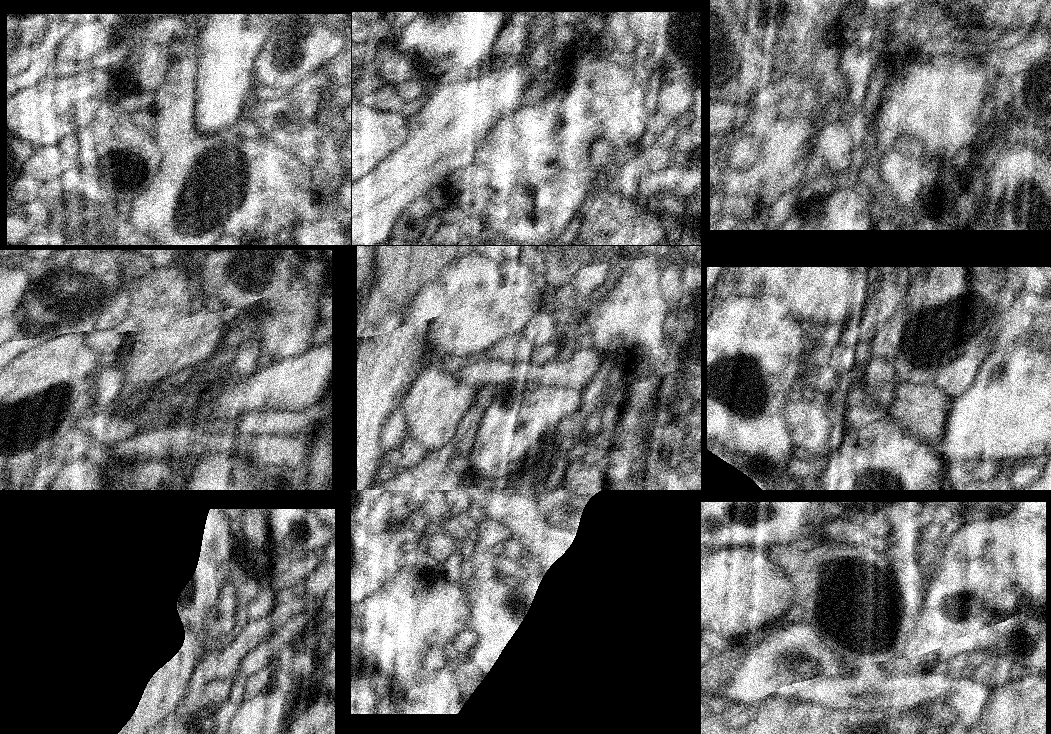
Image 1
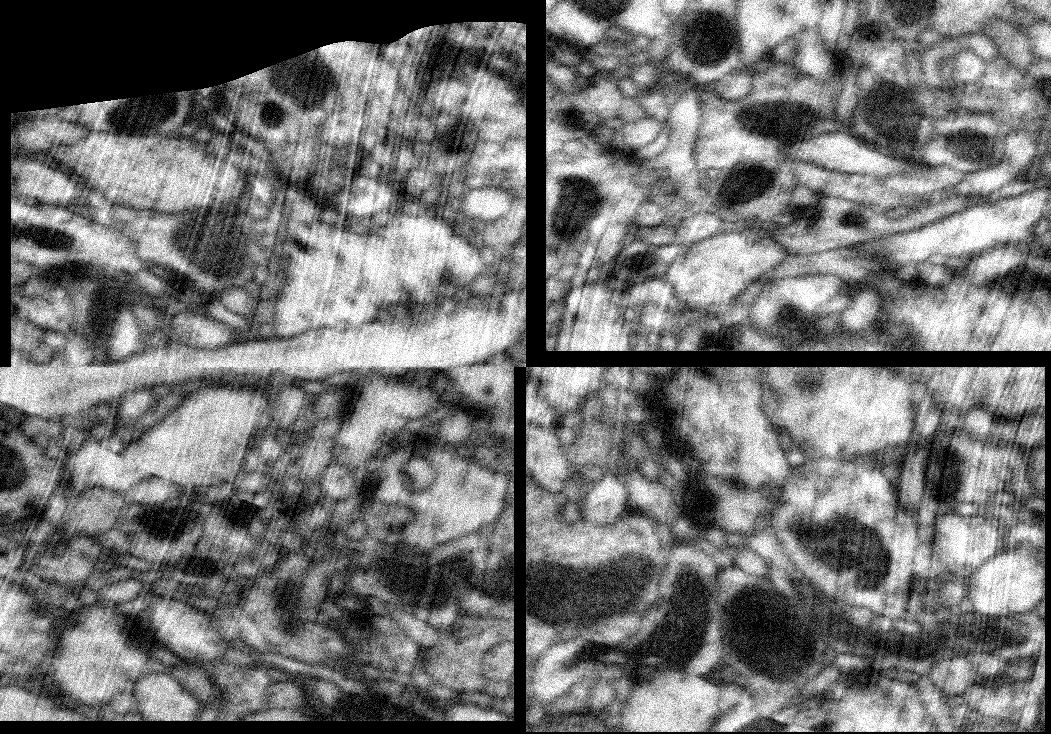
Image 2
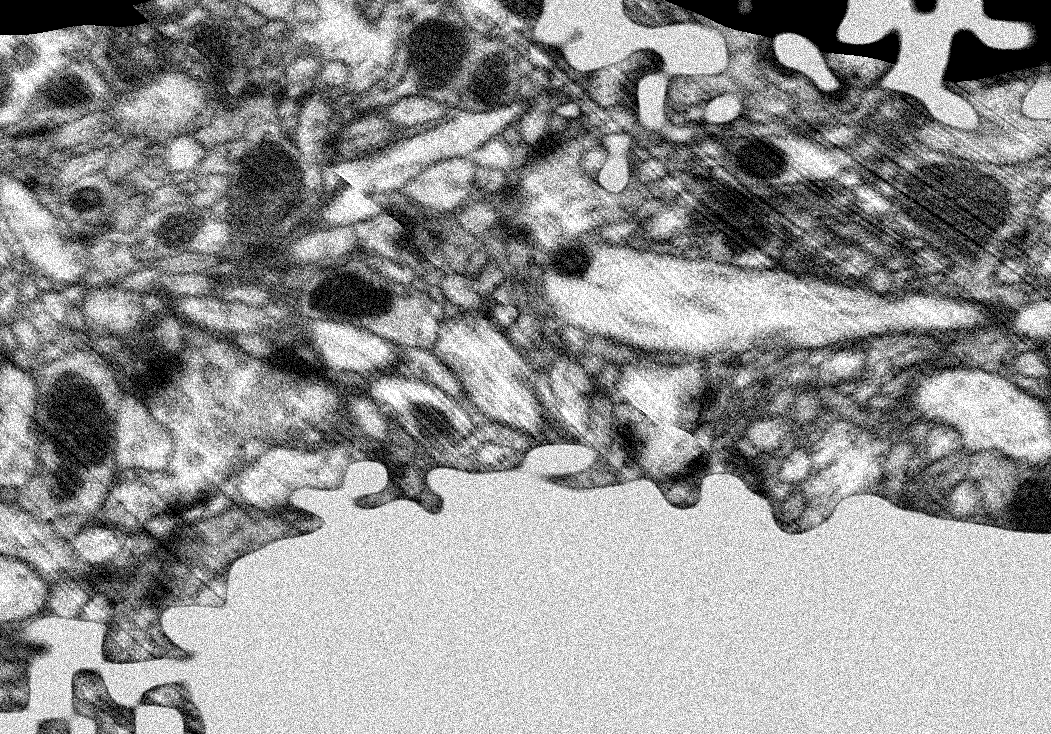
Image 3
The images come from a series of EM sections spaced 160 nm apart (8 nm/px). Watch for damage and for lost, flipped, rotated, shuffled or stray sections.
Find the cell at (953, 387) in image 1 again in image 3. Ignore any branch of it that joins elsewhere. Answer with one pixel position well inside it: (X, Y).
(942, 444)

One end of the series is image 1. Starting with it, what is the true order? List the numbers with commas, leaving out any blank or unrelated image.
1, 2, 3

